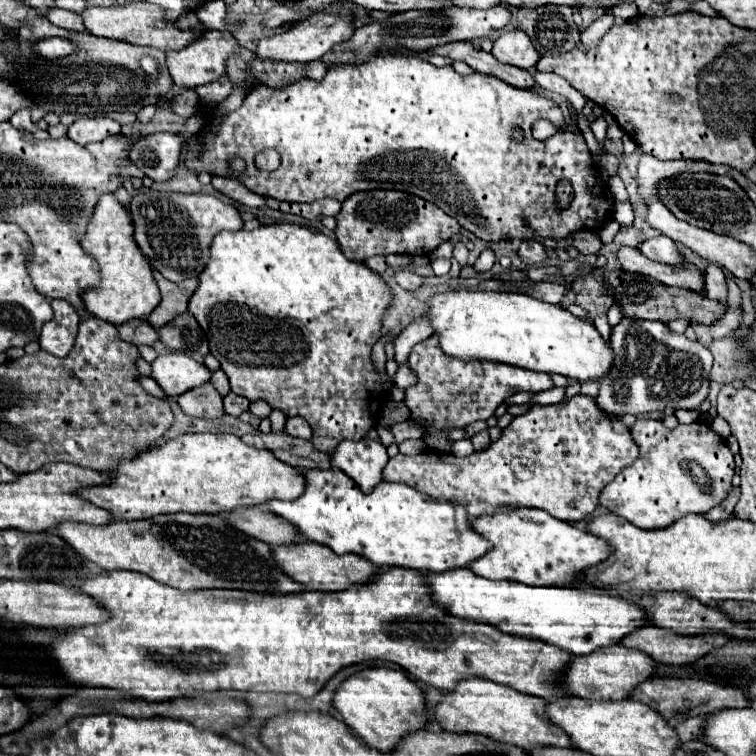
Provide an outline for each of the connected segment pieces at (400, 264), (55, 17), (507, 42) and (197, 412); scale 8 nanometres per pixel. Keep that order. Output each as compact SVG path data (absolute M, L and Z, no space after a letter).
M388 255L386 263L390 267L394 267L394 269L404 269L404 267L408 267L412 263L412 257L410 255Z
M52 7L46 15L50 19L50 23L64 27L64 29L72 29L72 31L84 31L84 25L80 23L78 13L70 13L70 11L62 11L58 7Z
M506 31L502 33L492 47L492 55L508 65L516 65L520 69L534 69L534 65L538 63L538 51L534 49L530 37L520 31Z
M204 383L200 387L182 393L178 397L178 405L186 415L198 419L218 419L224 415L222 397L210 383Z

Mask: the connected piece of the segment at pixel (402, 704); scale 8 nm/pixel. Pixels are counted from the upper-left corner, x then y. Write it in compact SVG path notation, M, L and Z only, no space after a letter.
M390 667L362 669L346 677L336 689L332 703L344 723L348 723L366 745L380 751L392 751L404 733L422 729L426 723L422 691L402 671Z

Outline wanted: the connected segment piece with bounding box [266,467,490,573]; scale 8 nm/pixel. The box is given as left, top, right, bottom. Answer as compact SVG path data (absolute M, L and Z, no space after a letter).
M314 467L302 469L300 473L306 479L304 495L300 495L292 503L266 503L266 507L270 513L284 517L292 525L296 525L300 535L304 535L314 543L328 545L338 555L356 553L372 561L376 567L410 567L418 571L440 573L456 567L466 567L490 549L490 541L468 527L470 523L468 513L460 505L450 503L446 499L432 499L404 483L386 483L386 481L380 481L374 487L374 491L366 495L346 473L340 473L340 469Z

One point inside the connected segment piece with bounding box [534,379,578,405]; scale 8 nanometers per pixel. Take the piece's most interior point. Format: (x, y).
(556, 394)

